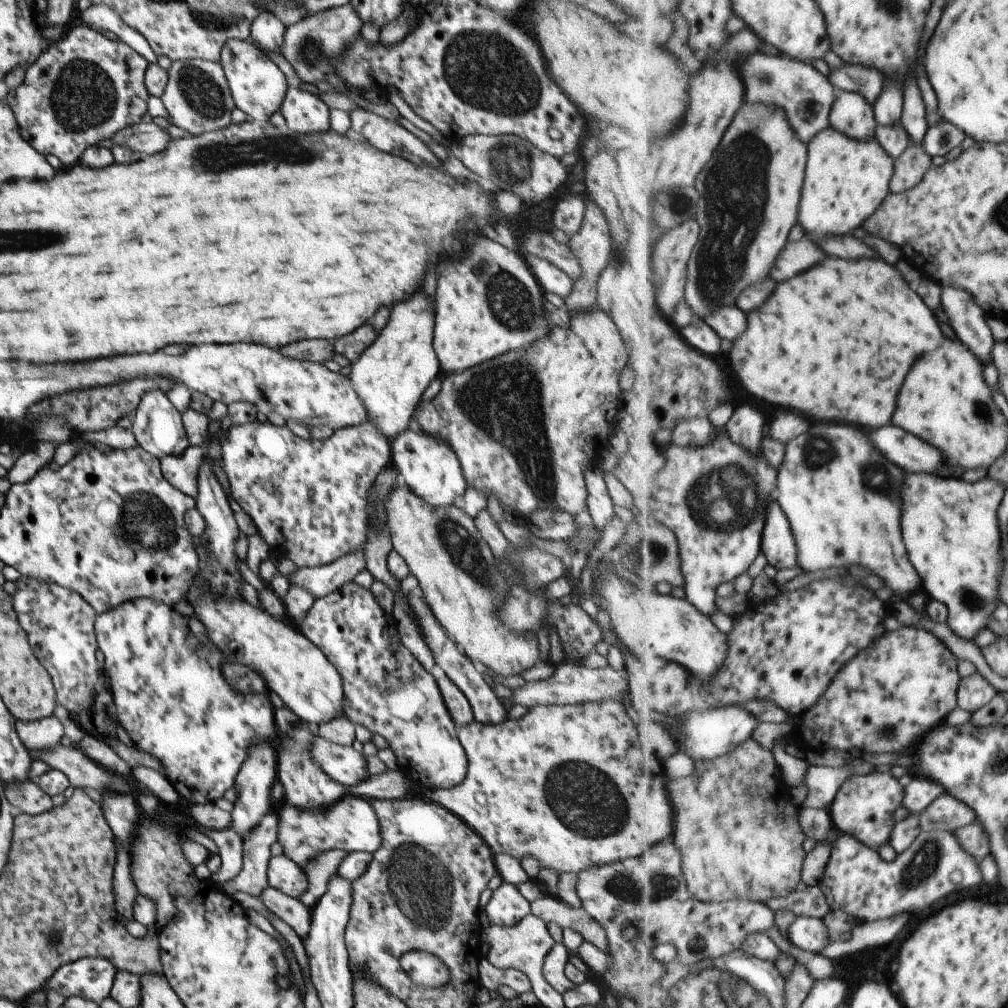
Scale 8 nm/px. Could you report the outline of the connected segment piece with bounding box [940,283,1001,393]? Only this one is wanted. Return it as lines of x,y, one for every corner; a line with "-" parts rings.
946,283
942,284
942,296
940,303
943,304
943,308
945,308
945,312
947,312
947,316
949,316
949,320
951,320
951,327
954,330
959,341
967,346
977,358
979,358
979,362
983,364
983,372
985,372
985,380
989,380
987,384
989,384
989,388
993,390
995,388
995,392
1000,392
999,390
999,374
997,373
997,368
995,368
992,358
991,358
991,350
993,350
994,337
989,324
987,324
987,317
984,309
975,302
975,298
973,295
969,294
967,290
963,290
963,288
957,288
957,286
949,286

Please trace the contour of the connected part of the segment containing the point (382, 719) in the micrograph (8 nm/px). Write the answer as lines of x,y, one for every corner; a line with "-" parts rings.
353,581
348,584
343,584
343,586
339,586
337,590
333,590
333,592
325,594
325,596
321,596
321,598
315,599
311,608
309,608
305,616
303,616
303,620
297,622
296,626
300,634
305,636
316,648
319,648
321,654
323,654
323,656
333,664
333,668
337,670
337,674
339,674
339,678
341,678
341,686
343,686
343,700
341,700
341,704
343,704
344,717
353,724
360,724
372,735
378,734
383,737
389,745
388,748
395,755
397,767
404,777
413,784
419,784
423,789
449,789
457,786
457,784
461,784
461,780
465,779
468,763
465,752
463,752
463,748
461,748
457,740
455,726
449,714
446,712
441,694
439,694
439,688
437,688
437,684
435,684
435,673
427,674
427,672
421,668
421,664
418,664
417,660
402,646
398,639
398,633
392,616
381,609
381,606
377,604
377,600
375,600
375,596
371,594
370,590
361,588
361,586
358,586

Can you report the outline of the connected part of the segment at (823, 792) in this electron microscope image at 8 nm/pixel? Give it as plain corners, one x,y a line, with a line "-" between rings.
863,762
857,766
841,766
839,768
827,768
823,766
809,766
803,784
809,788
805,799
805,805
813,809
831,809
839,788
851,775
866,776
872,773
874,765

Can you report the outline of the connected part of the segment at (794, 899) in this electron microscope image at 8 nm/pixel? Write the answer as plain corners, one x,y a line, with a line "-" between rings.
806,886
799,892
791,892
786,898
771,898
766,901
766,906
775,912
787,910
793,912
795,916
819,918
830,911
824,891
820,886

